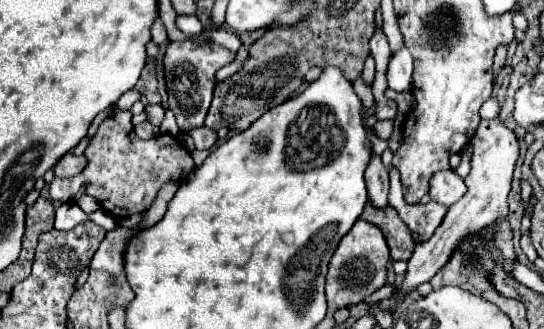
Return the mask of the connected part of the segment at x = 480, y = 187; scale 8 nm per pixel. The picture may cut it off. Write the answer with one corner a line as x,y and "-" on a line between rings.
482,119
474,137
470,139
474,147
474,157
472,157
472,171
464,178
464,183
468,191
460,201
450,205
442,225
436,229
436,233
416,245
416,251
412,253
408,261
408,271
406,271
406,281
404,281
404,291
410,291
418,287
420,283
430,281
438,269
450,259
450,253
456,249
456,243
466,237
466,233
474,233
474,229
486,229
492,221
496,221
502,215
508,215
508,193
510,193
510,183
512,183
512,173
514,165
518,161
520,145
518,137
512,129
500,123
500,119

